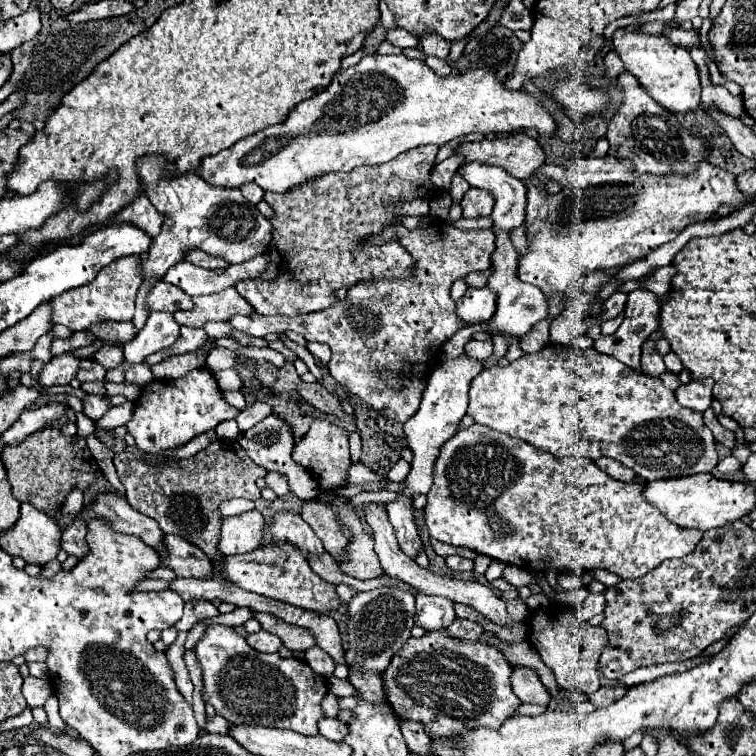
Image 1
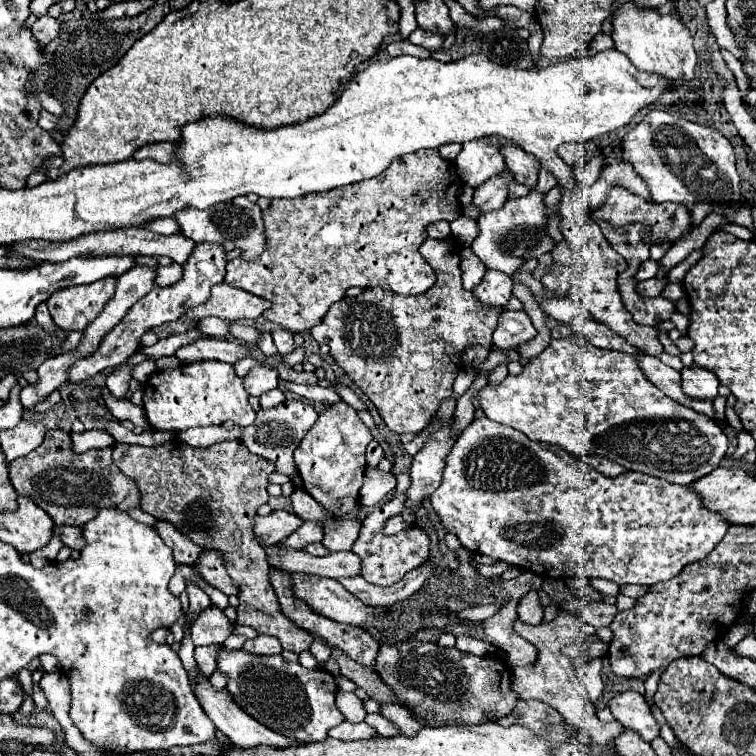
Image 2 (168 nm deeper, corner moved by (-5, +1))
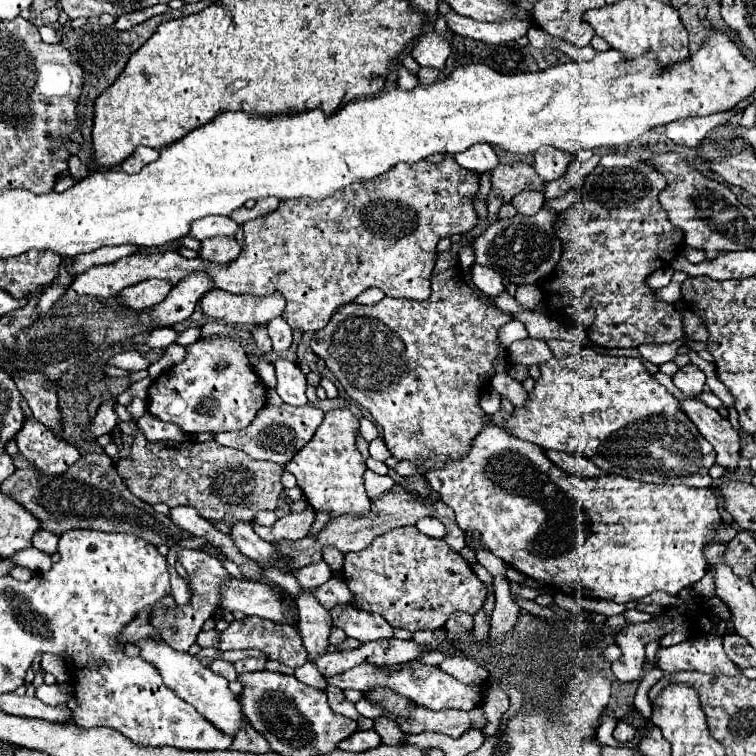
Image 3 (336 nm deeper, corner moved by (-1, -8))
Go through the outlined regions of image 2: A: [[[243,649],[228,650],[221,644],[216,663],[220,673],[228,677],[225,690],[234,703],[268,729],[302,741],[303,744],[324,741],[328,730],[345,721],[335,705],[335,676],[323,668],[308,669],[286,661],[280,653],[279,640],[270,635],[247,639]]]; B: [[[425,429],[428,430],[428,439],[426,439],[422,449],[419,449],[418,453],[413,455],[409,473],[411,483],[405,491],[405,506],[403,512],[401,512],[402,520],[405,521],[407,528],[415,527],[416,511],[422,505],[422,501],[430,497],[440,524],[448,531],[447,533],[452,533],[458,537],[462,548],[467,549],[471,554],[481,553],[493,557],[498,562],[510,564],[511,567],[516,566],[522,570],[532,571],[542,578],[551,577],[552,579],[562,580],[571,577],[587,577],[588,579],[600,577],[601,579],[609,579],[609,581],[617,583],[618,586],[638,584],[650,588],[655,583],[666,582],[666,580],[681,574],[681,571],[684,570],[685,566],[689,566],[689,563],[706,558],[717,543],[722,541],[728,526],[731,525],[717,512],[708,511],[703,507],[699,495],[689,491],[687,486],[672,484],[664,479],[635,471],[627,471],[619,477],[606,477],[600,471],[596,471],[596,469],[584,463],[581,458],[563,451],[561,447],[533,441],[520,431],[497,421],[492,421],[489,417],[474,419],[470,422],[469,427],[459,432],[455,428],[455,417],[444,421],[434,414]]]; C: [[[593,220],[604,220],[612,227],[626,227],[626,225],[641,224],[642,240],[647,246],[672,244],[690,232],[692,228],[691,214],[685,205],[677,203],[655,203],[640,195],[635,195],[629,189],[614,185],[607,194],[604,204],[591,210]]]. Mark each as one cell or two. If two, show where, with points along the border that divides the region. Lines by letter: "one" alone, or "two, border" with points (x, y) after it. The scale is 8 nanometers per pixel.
A: two, border (242, 649), (254, 654), (279, 654)
B: two, border (459, 432), (445, 456), (445, 466), (441, 482), (431, 493), (430, 497)
C: one

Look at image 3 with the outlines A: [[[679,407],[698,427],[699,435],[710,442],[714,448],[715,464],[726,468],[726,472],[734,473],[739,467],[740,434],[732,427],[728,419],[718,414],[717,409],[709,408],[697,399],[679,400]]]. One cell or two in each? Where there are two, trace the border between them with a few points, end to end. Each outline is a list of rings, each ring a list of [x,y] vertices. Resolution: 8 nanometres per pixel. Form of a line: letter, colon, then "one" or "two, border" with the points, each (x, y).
A: one

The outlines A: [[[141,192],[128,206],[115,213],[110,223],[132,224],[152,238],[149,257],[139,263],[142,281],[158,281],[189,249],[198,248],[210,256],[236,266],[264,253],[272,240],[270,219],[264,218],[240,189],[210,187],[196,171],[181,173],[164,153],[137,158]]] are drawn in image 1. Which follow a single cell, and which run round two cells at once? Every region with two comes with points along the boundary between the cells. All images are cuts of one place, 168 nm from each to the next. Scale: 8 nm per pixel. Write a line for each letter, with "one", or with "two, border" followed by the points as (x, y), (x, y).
A: two, border (141, 192), (161, 215), (160, 231), (152, 239)

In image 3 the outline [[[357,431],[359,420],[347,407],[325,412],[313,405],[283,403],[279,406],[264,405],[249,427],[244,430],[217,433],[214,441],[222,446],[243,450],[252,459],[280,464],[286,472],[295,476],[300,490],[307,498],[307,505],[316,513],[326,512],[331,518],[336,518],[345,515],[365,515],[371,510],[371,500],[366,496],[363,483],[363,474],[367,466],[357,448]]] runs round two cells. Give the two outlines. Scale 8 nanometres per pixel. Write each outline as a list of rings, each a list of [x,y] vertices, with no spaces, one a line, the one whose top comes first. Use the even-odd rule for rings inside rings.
[[[287,403],[279,404],[279,406],[264,405],[249,427],[244,430],[217,433],[214,441],[222,446],[243,450],[252,459],[275,462],[283,467],[294,458],[298,451],[310,443],[316,429],[322,424],[324,415],[324,410],[315,408],[313,405]]]
[[[347,407],[325,412],[322,424],[316,429],[310,443],[298,451],[294,458],[286,463],[286,466],[283,466],[286,472],[295,476],[300,490],[307,498],[307,505],[310,505],[316,513],[326,512],[331,515],[331,518],[336,518],[345,515],[365,515],[370,512],[371,500],[366,496],[363,483],[363,474],[367,466],[357,448],[357,431],[359,431],[359,420]]]

